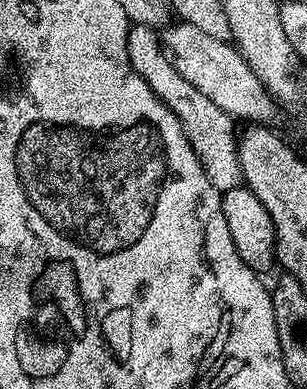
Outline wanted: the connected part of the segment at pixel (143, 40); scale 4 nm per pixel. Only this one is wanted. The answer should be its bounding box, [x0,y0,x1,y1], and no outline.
[128,24,241,194]

